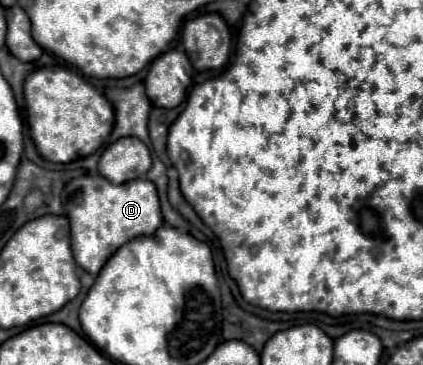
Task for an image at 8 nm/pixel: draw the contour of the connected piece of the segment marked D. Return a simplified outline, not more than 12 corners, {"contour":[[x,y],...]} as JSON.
{"contour":[[149,179],[63,187],[77,265],[97,275],[163,225]]}

